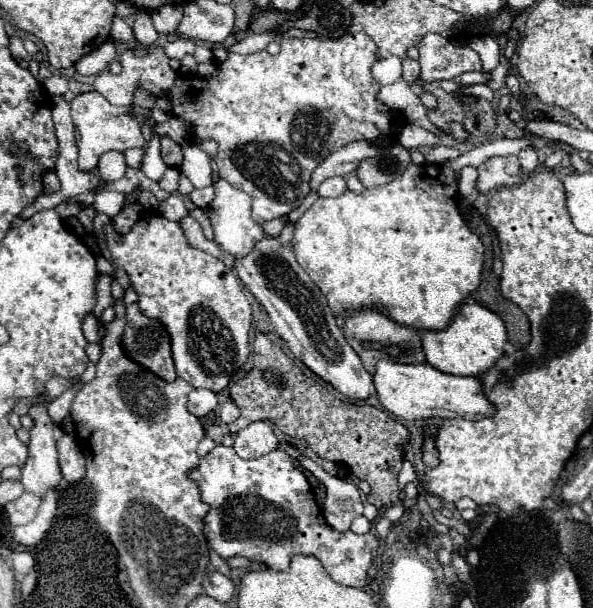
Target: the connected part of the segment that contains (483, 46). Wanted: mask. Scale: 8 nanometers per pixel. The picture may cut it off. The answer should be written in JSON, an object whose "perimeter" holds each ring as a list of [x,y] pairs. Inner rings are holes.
{"perimeter":[[[474,36],[474,38],[470,38],[468,46],[480,54],[482,72],[492,72],[498,66],[500,46],[498,46],[496,38],[492,38],[492,36]]]}

